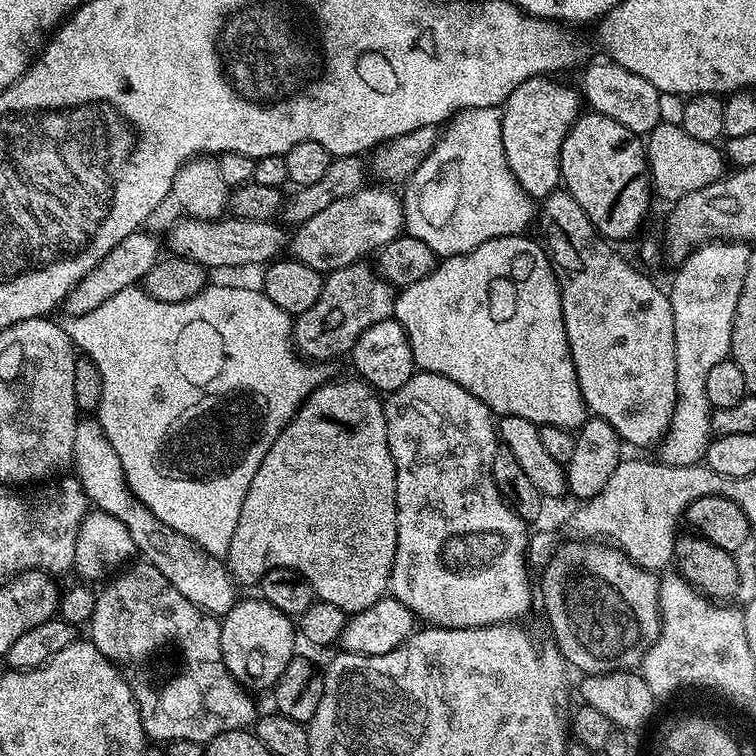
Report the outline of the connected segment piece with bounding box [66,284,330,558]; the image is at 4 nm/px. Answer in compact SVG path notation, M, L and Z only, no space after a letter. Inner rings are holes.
M212 284L189 300L171 304L152 298L143 287L133 286L107 298L97 309L71 317L68 322L66 329L75 347L83 355L89 356L94 366L98 366L98 374L102 374L102 402L98 409L98 419L106 438L110 438L110 446L114 446L114 454L118 454L118 462L122 462L128 489L163 524L186 534L186 538L193 540L198 547L205 548L211 556L227 557L230 540L234 538L234 526L238 526L238 514L242 514L242 502L246 502L246 490L250 490L250 482L254 482L254 474L258 474L258 466L262 466L266 450L274 446L274 438L278 438L280 431L289 424L305 398L329 379L330 373L324 369L327 367L298 355L292 342L293 317L278 310L278 306L266 298L263 290L256 289L255 292L252 288Z

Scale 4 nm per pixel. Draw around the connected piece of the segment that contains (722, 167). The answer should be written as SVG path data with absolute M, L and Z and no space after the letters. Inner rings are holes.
M659 123L646 136L648 173L652 179L652 190L657 197L675 202L702 186L718 182L726 174L726 157L716 144L698 142L690 138L678 124Z

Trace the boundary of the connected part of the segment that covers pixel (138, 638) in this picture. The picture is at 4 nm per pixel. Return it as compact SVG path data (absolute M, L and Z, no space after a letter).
M145 560L135 561L128 567L121 569L104 585L106 586L93 599L92 616L88 623L88 630L90 630L88 636L95 648L109 661L114 663L126 678L131 692L134 694L136 705L139 708L139 716L142 718L144 735L147 739L160 744L167 744L174 740L205 744L217 737L218 734L247 729L255 721L258 709L256 709L255 702L248 697L251 696L249 689L243 688L241 684L237 683L236 679L229 673L222 658L221 628L220 620L217 617L211 616L208 612L204 612L202 609L194 606L188 598L183 598L182 594L163 577L162 572Z

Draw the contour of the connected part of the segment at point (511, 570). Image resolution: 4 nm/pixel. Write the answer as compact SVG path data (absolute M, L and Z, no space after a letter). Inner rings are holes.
M417 371L398 390L387 393L384 400L386 414L386 434L390 454L394 458L396 467L396 521L398 522L398 538L396 539L396 553L392 563L392 579L390 581L390 595L402 606L406 606L416 617L417 621L428 626L438 628L481 628L491 624L507 624L519 621L532 608L534 600L534 580L528 577L530 565L528 562L528 542L530 539L529 525L502 498L498 486L492 480L492 459L498 447L498 424L494 414L470 390L458 386L458 382L450 382L450 378L442 378L442 374Z

